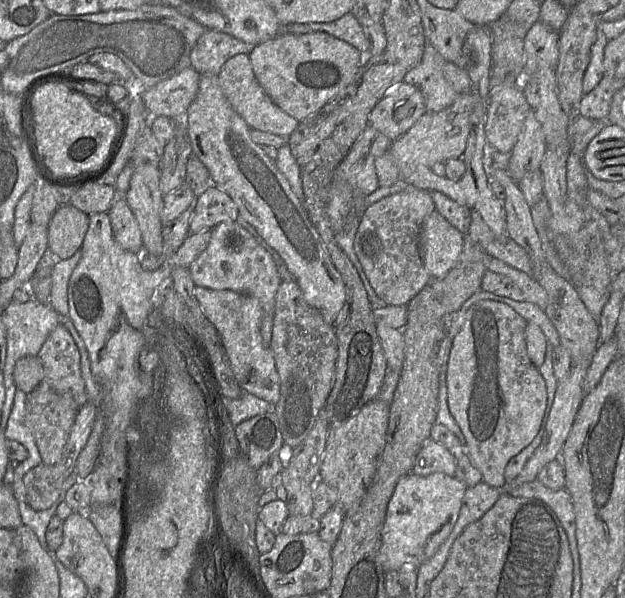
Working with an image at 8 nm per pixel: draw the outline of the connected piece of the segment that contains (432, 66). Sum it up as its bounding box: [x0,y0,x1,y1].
[403,40,472,112]

